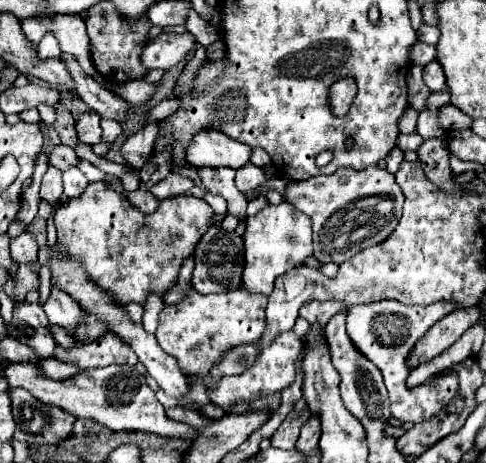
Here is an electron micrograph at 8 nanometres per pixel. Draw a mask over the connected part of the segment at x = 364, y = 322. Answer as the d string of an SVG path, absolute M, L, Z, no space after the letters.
M377 300L371 304L359 304L349 308L347 314L347 332L353 340L353 344L357 344L357 348L369 358L373 360L373 364L377 364L377 368L381 368L383 378L385 378L385 386L389 392L389 400L391 400L391 416L401 420L401 422L423 422L433 418L437 412L445 410L449 406L451 400L455 400L459 396L459 378L457 372L449 370L445 374L437 374L431 376L425 386L415 386L409 388L407 376L411 372L411 366L407 362L411 350L415 348L417 340L439 320L445 318L447 314L451 314L453 310L457 310L459 304L457 302L435 302L429 306L409 306L403 304L399 300Z

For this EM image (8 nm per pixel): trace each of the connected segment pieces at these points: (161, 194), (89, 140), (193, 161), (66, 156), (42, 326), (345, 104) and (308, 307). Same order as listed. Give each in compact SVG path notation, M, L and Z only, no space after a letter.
M169 174L165 180L157 182L151 192L155 198L169 198L169 196L177 196L177 194L183 194L187 190L191 190L195 184L191 178L183 178L179 174Z
M85 112L79 116L77 124L75 124L75 130L77 130L77 138L85 144L97 144L97 142L103 142L101 138L101 126L99 126L99 120L101 116L97 112Z
M205 130L193 138L193 144L187 148L187 160L191 166L229 166L241 168L249 162L251 148L231 140L229 136L217 130Z
M63 144L55 146L49 154L49 164L59 170L65 170L69 164L77 164L77 160L79 158L75 156L75 150L71 146L63 146Z
M19 302L13 308L13 320L5 326L7 334L35 348L39 358L51 358L55 340L49 330L49 320L39 302Z
M341 78L331 86L331 108L337 116L345 114L357 96L357 84L353 78Z
M309 302L309 304L303 304L299 314L309 320L309 324L321 324L321 328L327 324L327 320L345 310L343 304L337 304L337 302Z

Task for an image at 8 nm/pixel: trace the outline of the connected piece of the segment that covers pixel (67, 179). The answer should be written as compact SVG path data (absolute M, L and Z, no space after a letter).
M69 166L63 172L63 186L65 186L65 194L69 198L75 198L75 196L79 196L85 190L87 178L85 178L85 174L77 166Z

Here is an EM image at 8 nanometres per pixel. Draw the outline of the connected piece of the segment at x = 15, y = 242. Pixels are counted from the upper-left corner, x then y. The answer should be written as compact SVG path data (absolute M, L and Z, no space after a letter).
M23 232L23 234L19 234L17 238L11 240L11 258L17 264L35 262L37 260L37 250L39 250L37 240L29 232Z

